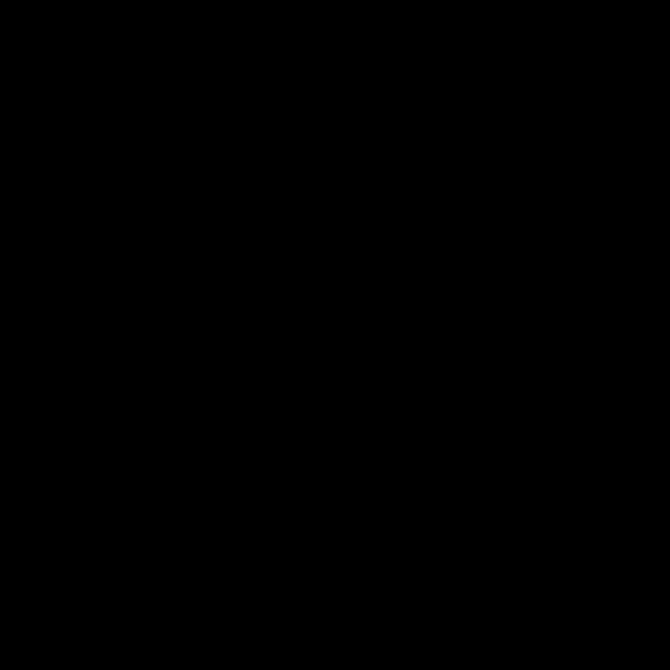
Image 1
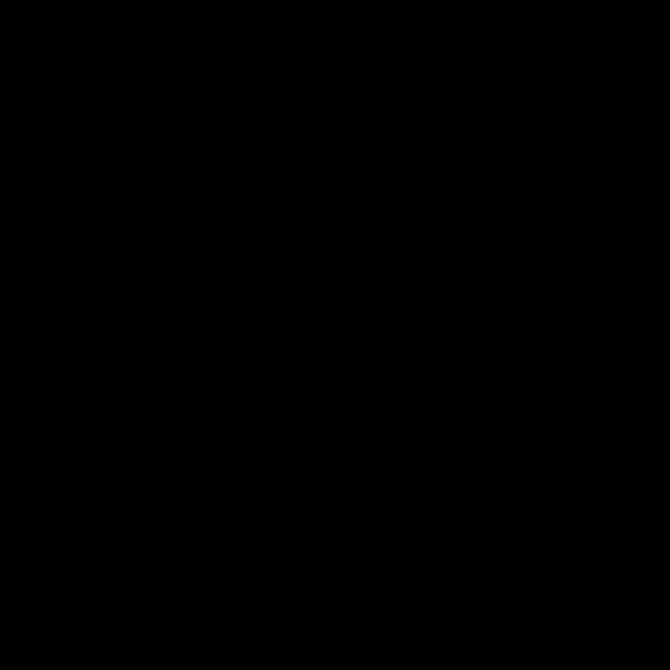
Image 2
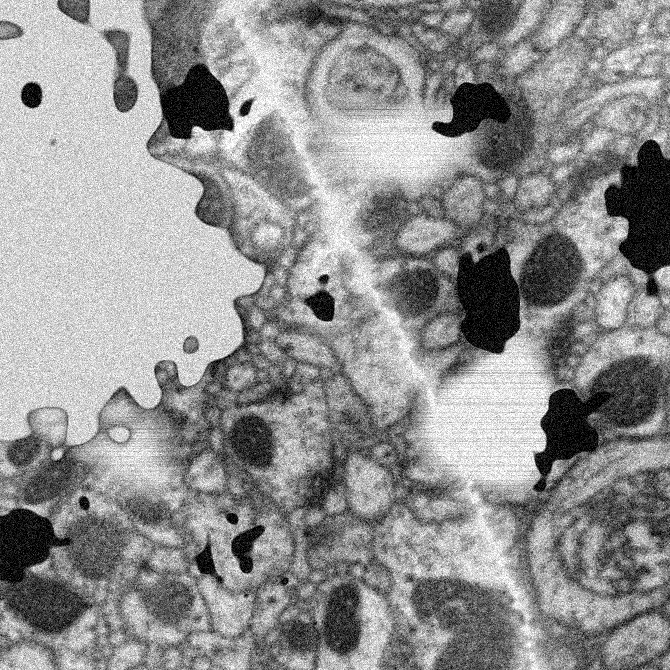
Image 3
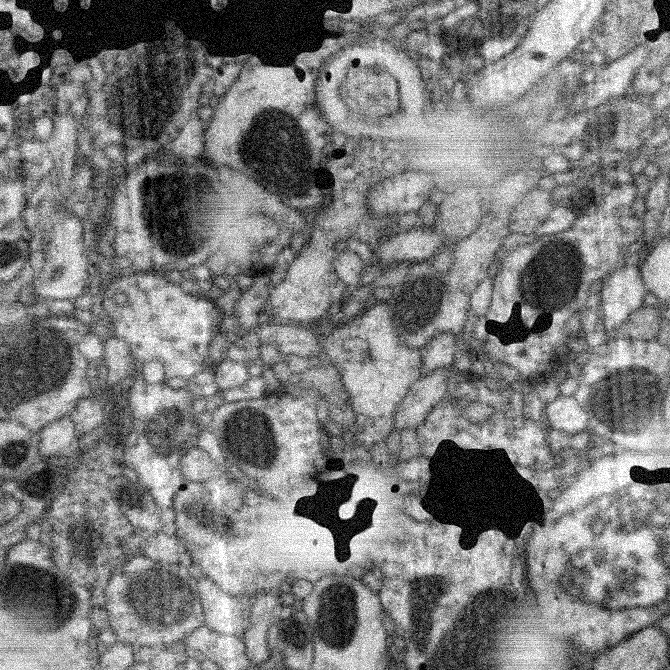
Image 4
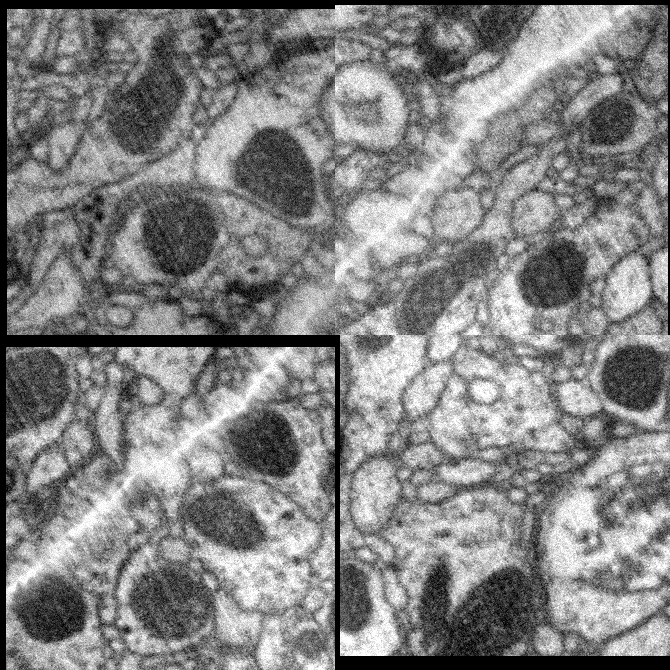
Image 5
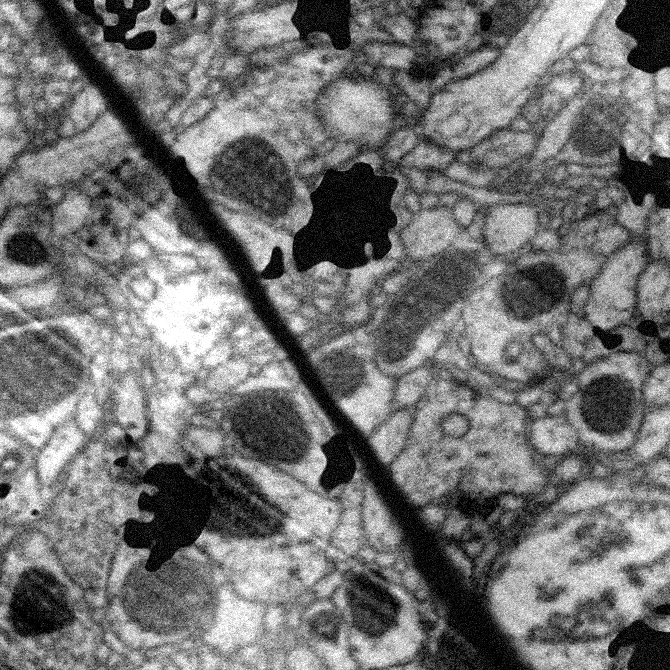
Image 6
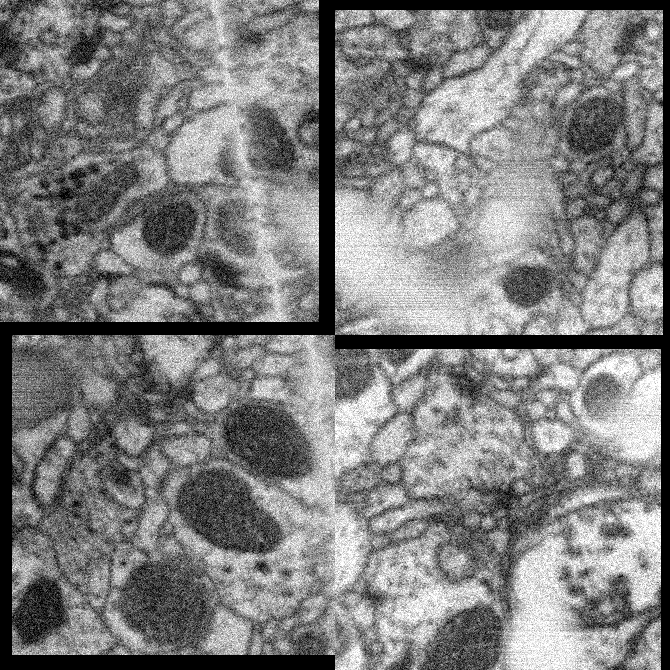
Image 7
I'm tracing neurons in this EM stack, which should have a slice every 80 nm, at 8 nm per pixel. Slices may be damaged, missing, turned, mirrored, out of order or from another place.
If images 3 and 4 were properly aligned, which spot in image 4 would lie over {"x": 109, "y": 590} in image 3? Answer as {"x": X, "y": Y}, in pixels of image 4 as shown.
{"x": 106, "y": 583}

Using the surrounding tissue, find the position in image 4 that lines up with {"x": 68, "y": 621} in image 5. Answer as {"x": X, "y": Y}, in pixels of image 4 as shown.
{"x": 54, "y": 618}

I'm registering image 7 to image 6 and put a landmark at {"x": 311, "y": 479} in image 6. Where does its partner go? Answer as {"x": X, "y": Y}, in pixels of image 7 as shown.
{"x": 303, "y": 491}

